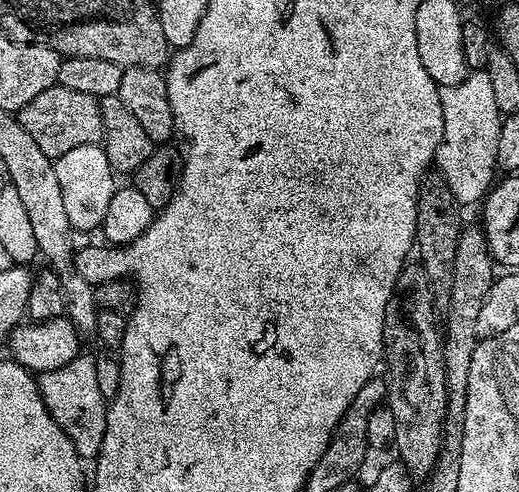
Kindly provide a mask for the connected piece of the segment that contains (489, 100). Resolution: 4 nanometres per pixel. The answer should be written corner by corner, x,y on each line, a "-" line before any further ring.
472,70
460,84
442,88
439,96
443,136
441,145
435,150
434,166
439,167
438,174
456,204
478,204
493,186
499,161
497,145
501,113
493,97
493,84
489,82
486,70

